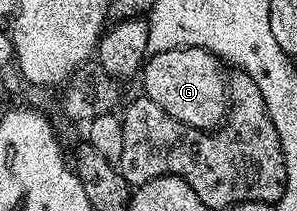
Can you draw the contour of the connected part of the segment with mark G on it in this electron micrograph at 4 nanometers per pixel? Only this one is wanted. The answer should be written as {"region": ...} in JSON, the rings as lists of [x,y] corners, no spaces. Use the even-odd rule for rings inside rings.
{"region":[[[178,47],[151,55],[141,68],[142,94],[161,105],[169,117],[198,131],[212,130],[227,118],[229,106],[227,79],[219,66],[221,63],[216,56],[196,47]]]}

